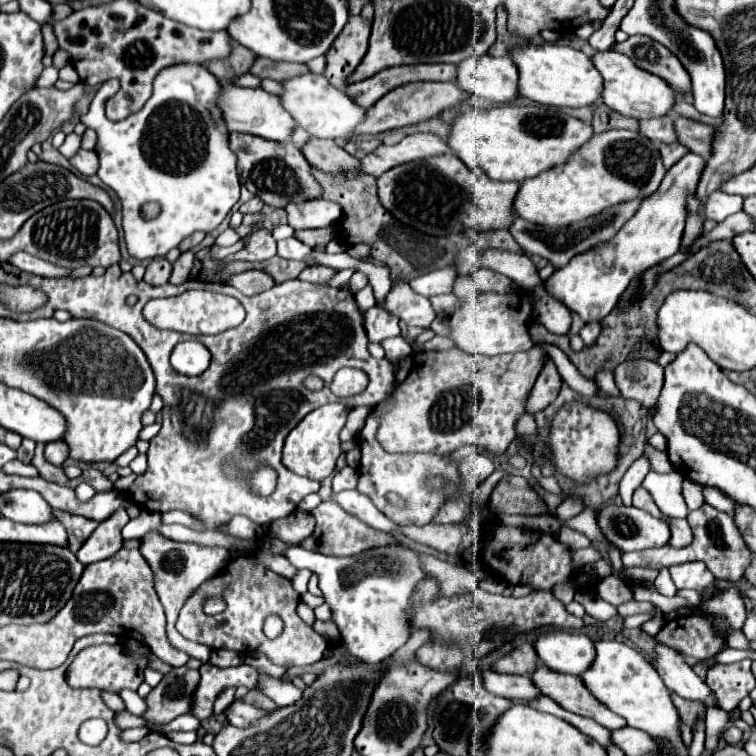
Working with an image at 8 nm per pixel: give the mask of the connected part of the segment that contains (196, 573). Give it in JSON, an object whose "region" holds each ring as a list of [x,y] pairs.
{"region":[[[151,532],[143,538],[141,542],[141,554],[145,560],[149,560],[149,566],[153,568],[155,574],[155,588],[161,598],[161,604],[165,606],[167,619],[166,633],[172,646],[187,652],[192,658],[209,661],[211,650],[207,646],[199,643],[191,643],[179,635],[175,629],[175,624],[179,615],[179,610],[183,604],[195,594],[195,590],[209,578],[217,568],[221,568],[227,562],[227,550],[225,548],[213,548],[213,546],[201,546],[195,542],[175,542],[169,540],[157,532]]]}

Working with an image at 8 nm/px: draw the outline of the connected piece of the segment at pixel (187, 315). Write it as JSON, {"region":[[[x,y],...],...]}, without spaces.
{"region":[[[187,290],[173,298],[149,300],[143,308],[143,316],[149,324],[163,330],[175,330],[185,334],[221,334],[241,324],[241,320],[245,318],[245,310],[241,302],[237,302],[237,298],[233,296],[225,296],[209,290]]]}

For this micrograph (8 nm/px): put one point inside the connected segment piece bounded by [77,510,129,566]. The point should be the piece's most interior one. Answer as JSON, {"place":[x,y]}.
{"place":[107,540]}

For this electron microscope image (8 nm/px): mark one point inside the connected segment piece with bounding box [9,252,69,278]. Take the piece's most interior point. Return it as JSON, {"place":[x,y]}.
{"place":[23,261]}

